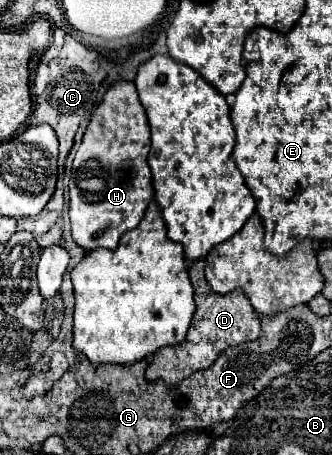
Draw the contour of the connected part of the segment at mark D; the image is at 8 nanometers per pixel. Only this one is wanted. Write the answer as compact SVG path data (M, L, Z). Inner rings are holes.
M190 268L188 272L196 292L196 312L192 316L188 336L178 346L160 348L154 354L150 366L146 368L148 380L162 378L168 386L176 386L182 382L182 378L192 376L196 370L208 368L226 346L236 346L240 342L256 340L260 334L260 318L254 314L254 308L246 298L244 290L236 288L234 292L228 292L228 294L214 294L200 268Z

